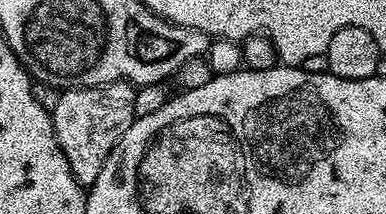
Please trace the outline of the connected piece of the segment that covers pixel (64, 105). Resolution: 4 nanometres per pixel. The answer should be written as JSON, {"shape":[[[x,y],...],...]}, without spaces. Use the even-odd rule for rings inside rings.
{"shape":[[[116,80],[113,84],[100,84],[94,88],[62,91],[57,105],[52,105],[53,132],[75,178],[83,186],[91,185],[99,178],[99,170],[103,170],[111,150],[121,141],[122,132],[133,123],[138,111],[137,92],[128,80]]]}

